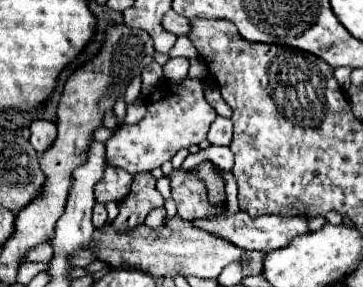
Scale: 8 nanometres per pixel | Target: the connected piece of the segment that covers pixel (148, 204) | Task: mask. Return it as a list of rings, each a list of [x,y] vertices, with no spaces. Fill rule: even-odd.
[[[139,173],[133,177],[131,193],[119,203],[119,215],[115,219],[115,225],[119,229],[129,229],[133,225],[141,225],[147,217],[147,213],[155,207],[161,207],[163,201],[159,201],[159,191],[155,189],[155,179],[151,173]]]

